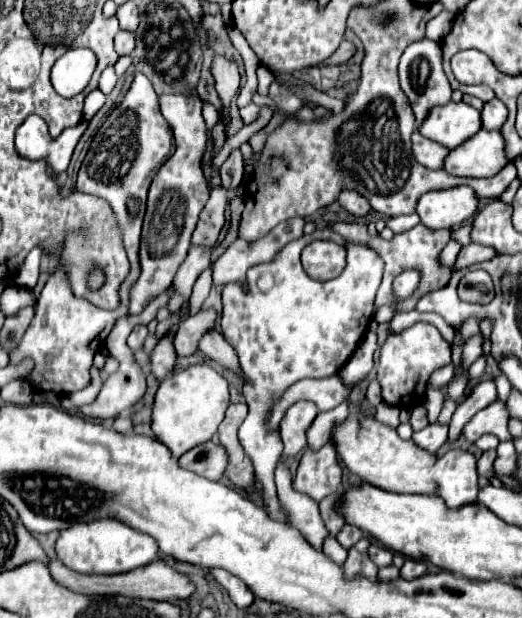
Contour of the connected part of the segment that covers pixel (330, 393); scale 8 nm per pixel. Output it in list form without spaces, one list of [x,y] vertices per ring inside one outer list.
[[[339,374],[323,380],[311,380],[311,378],[299,380],[299,384],[291,384],[291,388],[287,388],[283,396],[279,396],[279,404],[275,404],[275,412],[271,412],[271,428],[279,430],[279,422],[283,420],[287,408],[293,402],[299,402],[301,398],[315,402],[319,410],[331,410],[339,402],[343,402],[345,396],[347,396],[347,388],[343,386]]]

